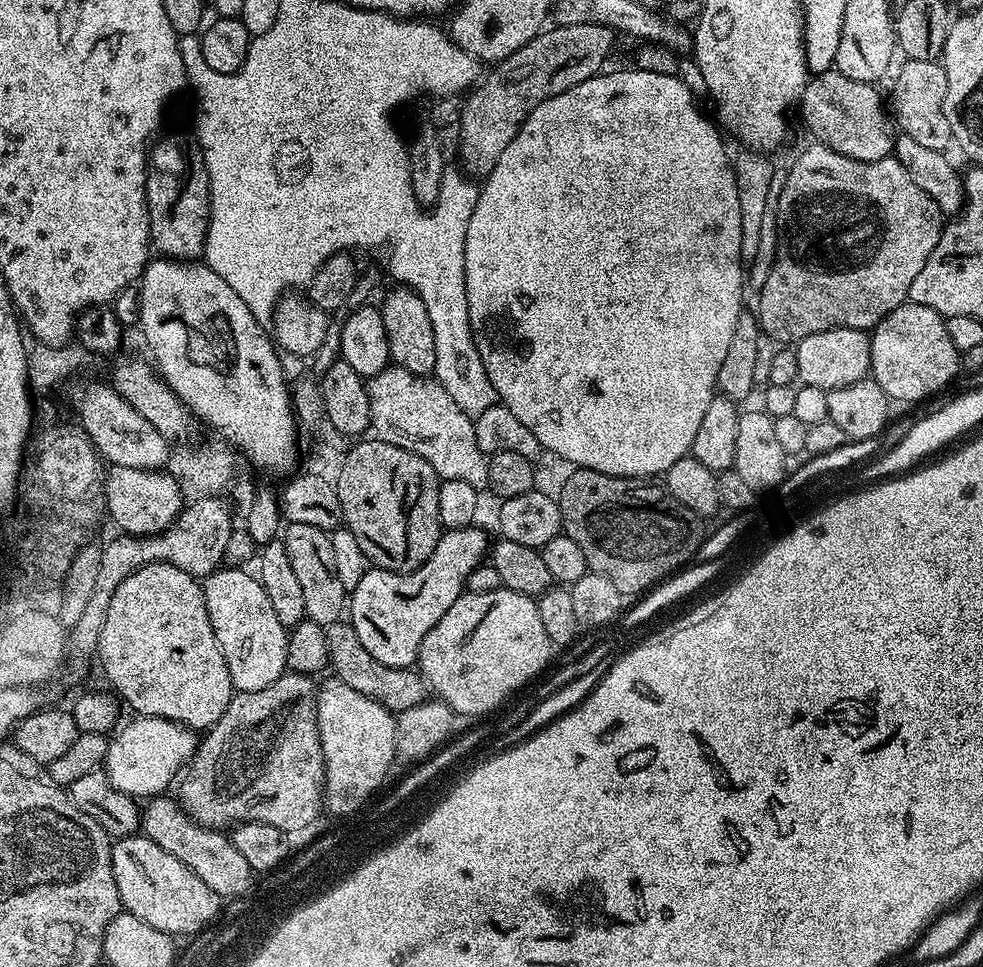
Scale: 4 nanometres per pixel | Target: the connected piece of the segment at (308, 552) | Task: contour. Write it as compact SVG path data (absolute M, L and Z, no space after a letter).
M306 522L288 524L285 529L282 539L290 557L290 566L302 586L302 599L306 601L305 617L323 626L341 623L343 616L340 615L346 612L346 593L336 571L331 535L318 526L306 526Z

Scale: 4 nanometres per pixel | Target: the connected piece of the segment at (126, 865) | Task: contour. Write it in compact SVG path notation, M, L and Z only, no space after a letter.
M148 836L119 837L112 846L112 869L123 911L142 918L142 922L154 926L154 930L162 930L173 938L192 938L221 915L222 897L214 894L190 866L162 850L162 846Z

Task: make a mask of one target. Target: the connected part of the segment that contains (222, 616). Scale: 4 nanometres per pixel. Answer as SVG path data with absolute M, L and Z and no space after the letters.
M221 567L203 577L202 587L206 598L206 610L210 614L210 626L214 626L214 638L222 650L222 658L226 658L226 670L230 670L230 682L236 692L253 692L266 690L270 682L278 682L287 669L287 644L289 629L278 622L278 614L274 614L274 606L270 606L270 598L266 598L266 590L259 579L240 568Z

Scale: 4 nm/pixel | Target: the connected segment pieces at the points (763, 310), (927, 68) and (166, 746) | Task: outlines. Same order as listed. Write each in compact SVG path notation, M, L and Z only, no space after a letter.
M819 142L809 143L809 148L804 148L796 156L796 161L787 169L785 188L781 196L777 198L777 250L773 259L773 266L766 284L758 292L760 308L758 307L758 319L761 333L768 336L780 346L795 346L802 338L806 338L815 332L825 332L831 328L863 328L871 330L875 328L886 314L890 314L898 306L906 303L906 297L914 278L926 266L926 258L934 254L934 246L938 246L938 238L942 227L942 213L940 207L926 194L926 190L920 189L914 183L914 178L906 174L902 162L898 162L895 155L882 158L878 162L858 162L854 158L846 158L826 145Z
M909 60L903 61L904 65L900 69L897 67L896 81L892 84L892 104L890 100L890 108L894 113L894 124L903 135L916 139L922 146L926 146L930 150L938 150L944 152L953 147L952 131L950 130L950 122L946 122L946 114L944 113L944 99L946 98L946 70L943 63L935 60Z
M136 716L122 728L109 739L108 753L102 765L110 782L118 790L122 790L122 794L133 798L151 798L167 793L168 783L177 779L178 773L196 753L197 733L183 724L153 716Z

